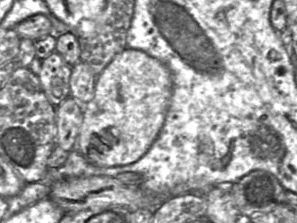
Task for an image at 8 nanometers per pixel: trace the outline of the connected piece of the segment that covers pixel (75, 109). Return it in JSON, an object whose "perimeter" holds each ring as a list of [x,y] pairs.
{"perimeter":[[[69,96],[56,107],[56,145],[71,152],[76,145],[84,106]]]}

